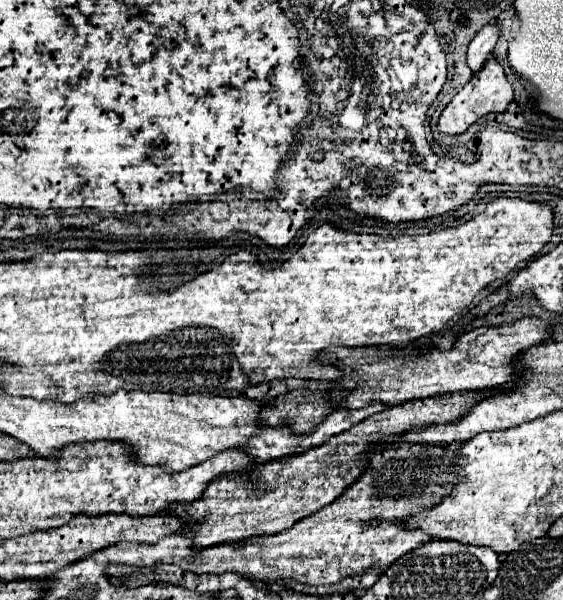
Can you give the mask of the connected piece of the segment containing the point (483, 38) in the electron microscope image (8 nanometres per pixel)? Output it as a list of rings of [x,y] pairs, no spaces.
[[[488,24],[470,42],[470,46],[468,46],[468,66],[474,72],[480,72],[480,68],[490,58],[492,50],[494,50],[494,44],[498,42],[498,36],[500,36],[500,30],[496,26]]]

